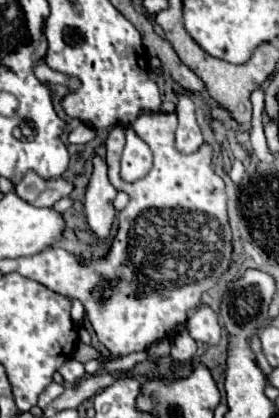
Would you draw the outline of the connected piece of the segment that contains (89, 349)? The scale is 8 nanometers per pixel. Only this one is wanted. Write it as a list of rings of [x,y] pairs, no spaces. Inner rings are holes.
[[[81,342],[75,346],[75,352],[73,352],[73,358],[83,362],[83,364],[91,358],[97,358],[97,356],[99,356],[99,352],[93,346],[87,346],[87,344],[81,344]]]

